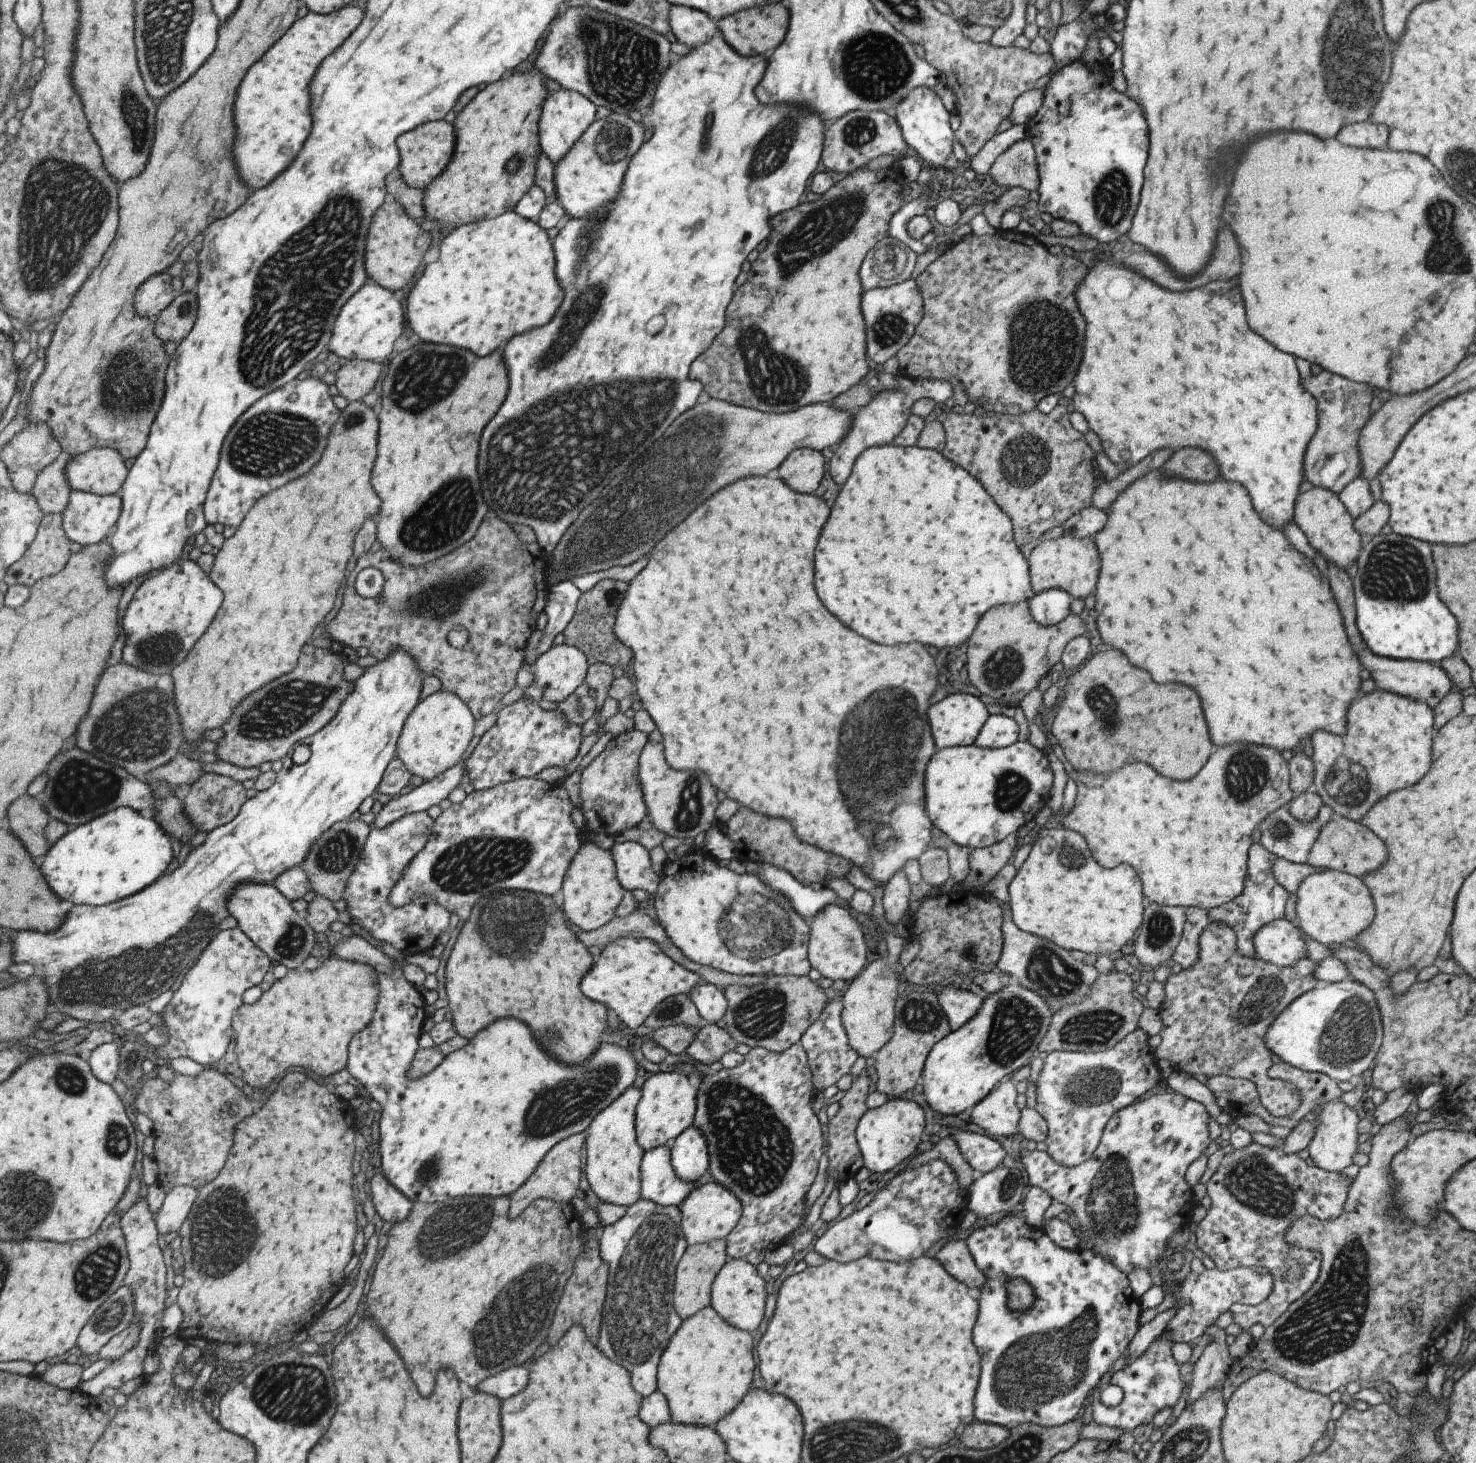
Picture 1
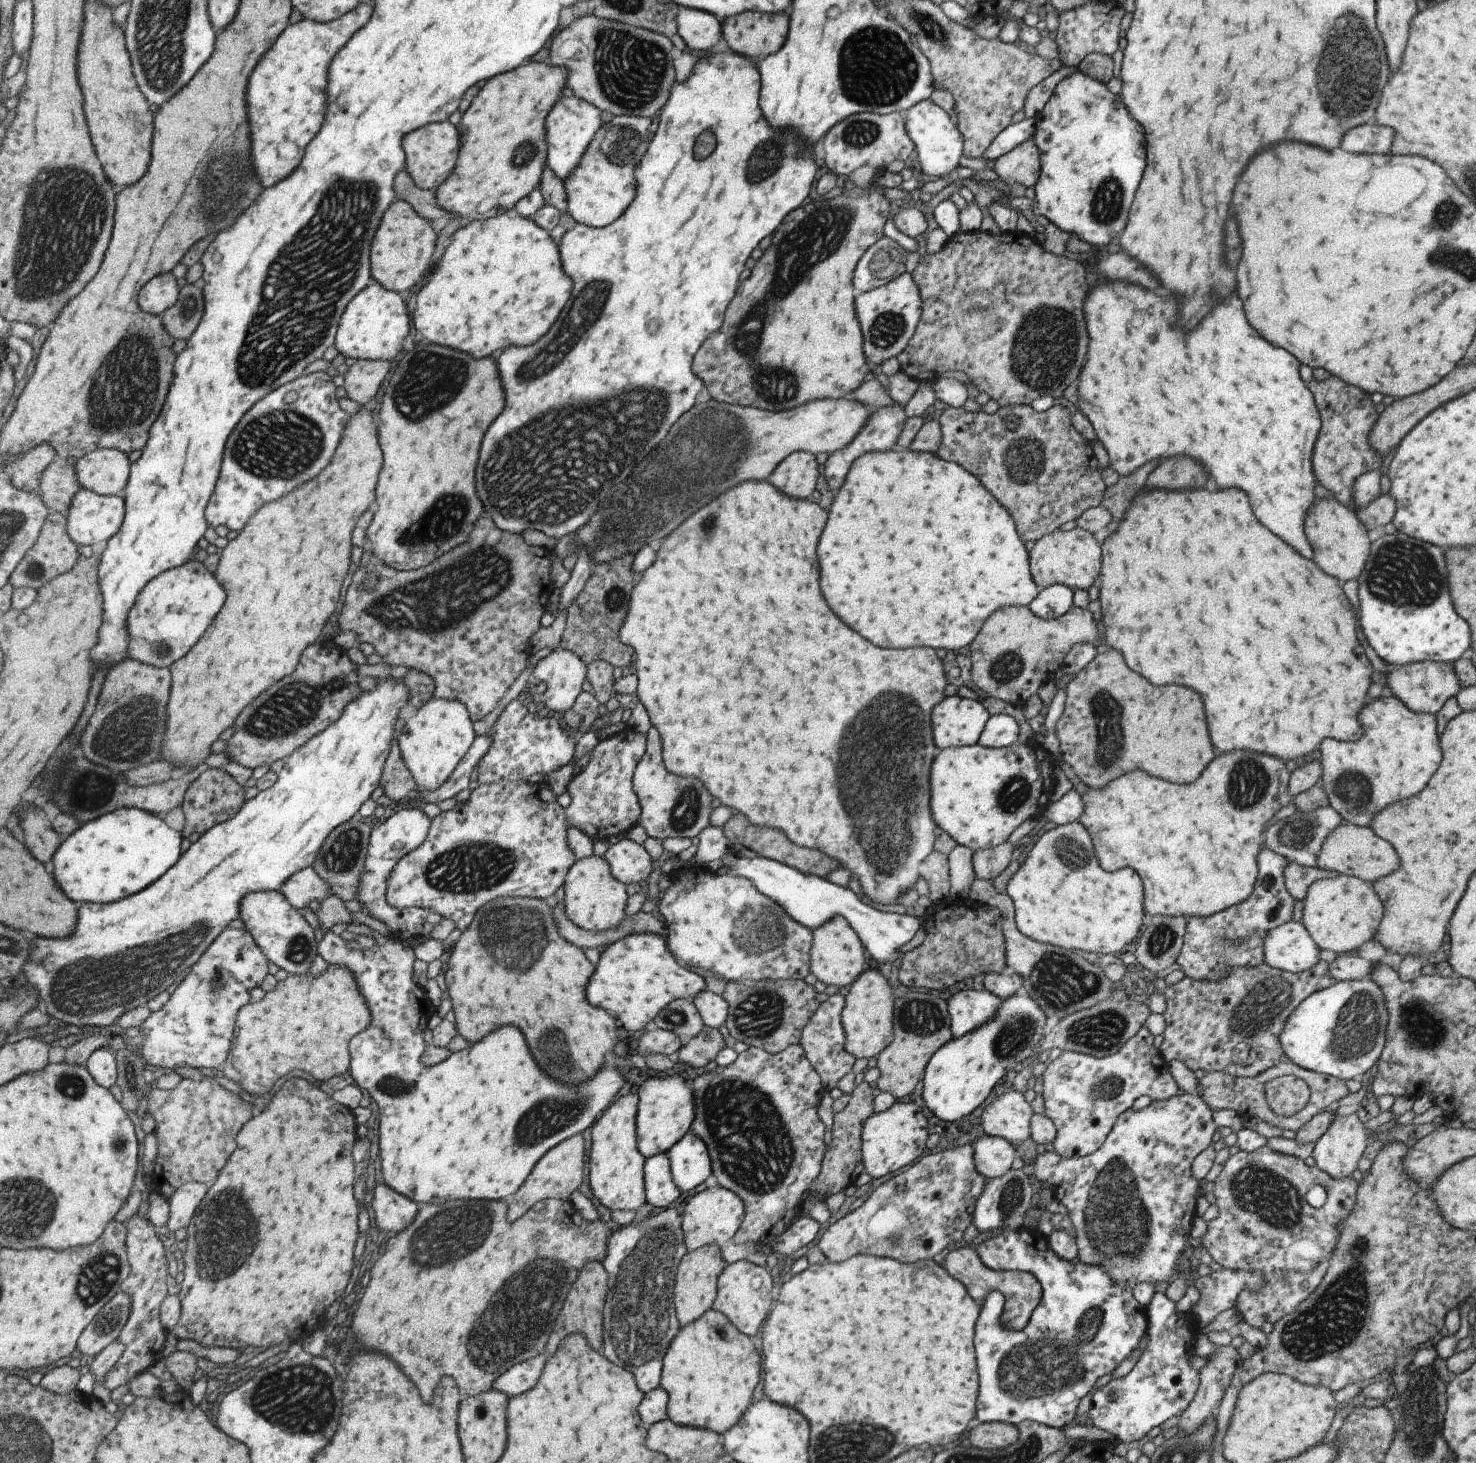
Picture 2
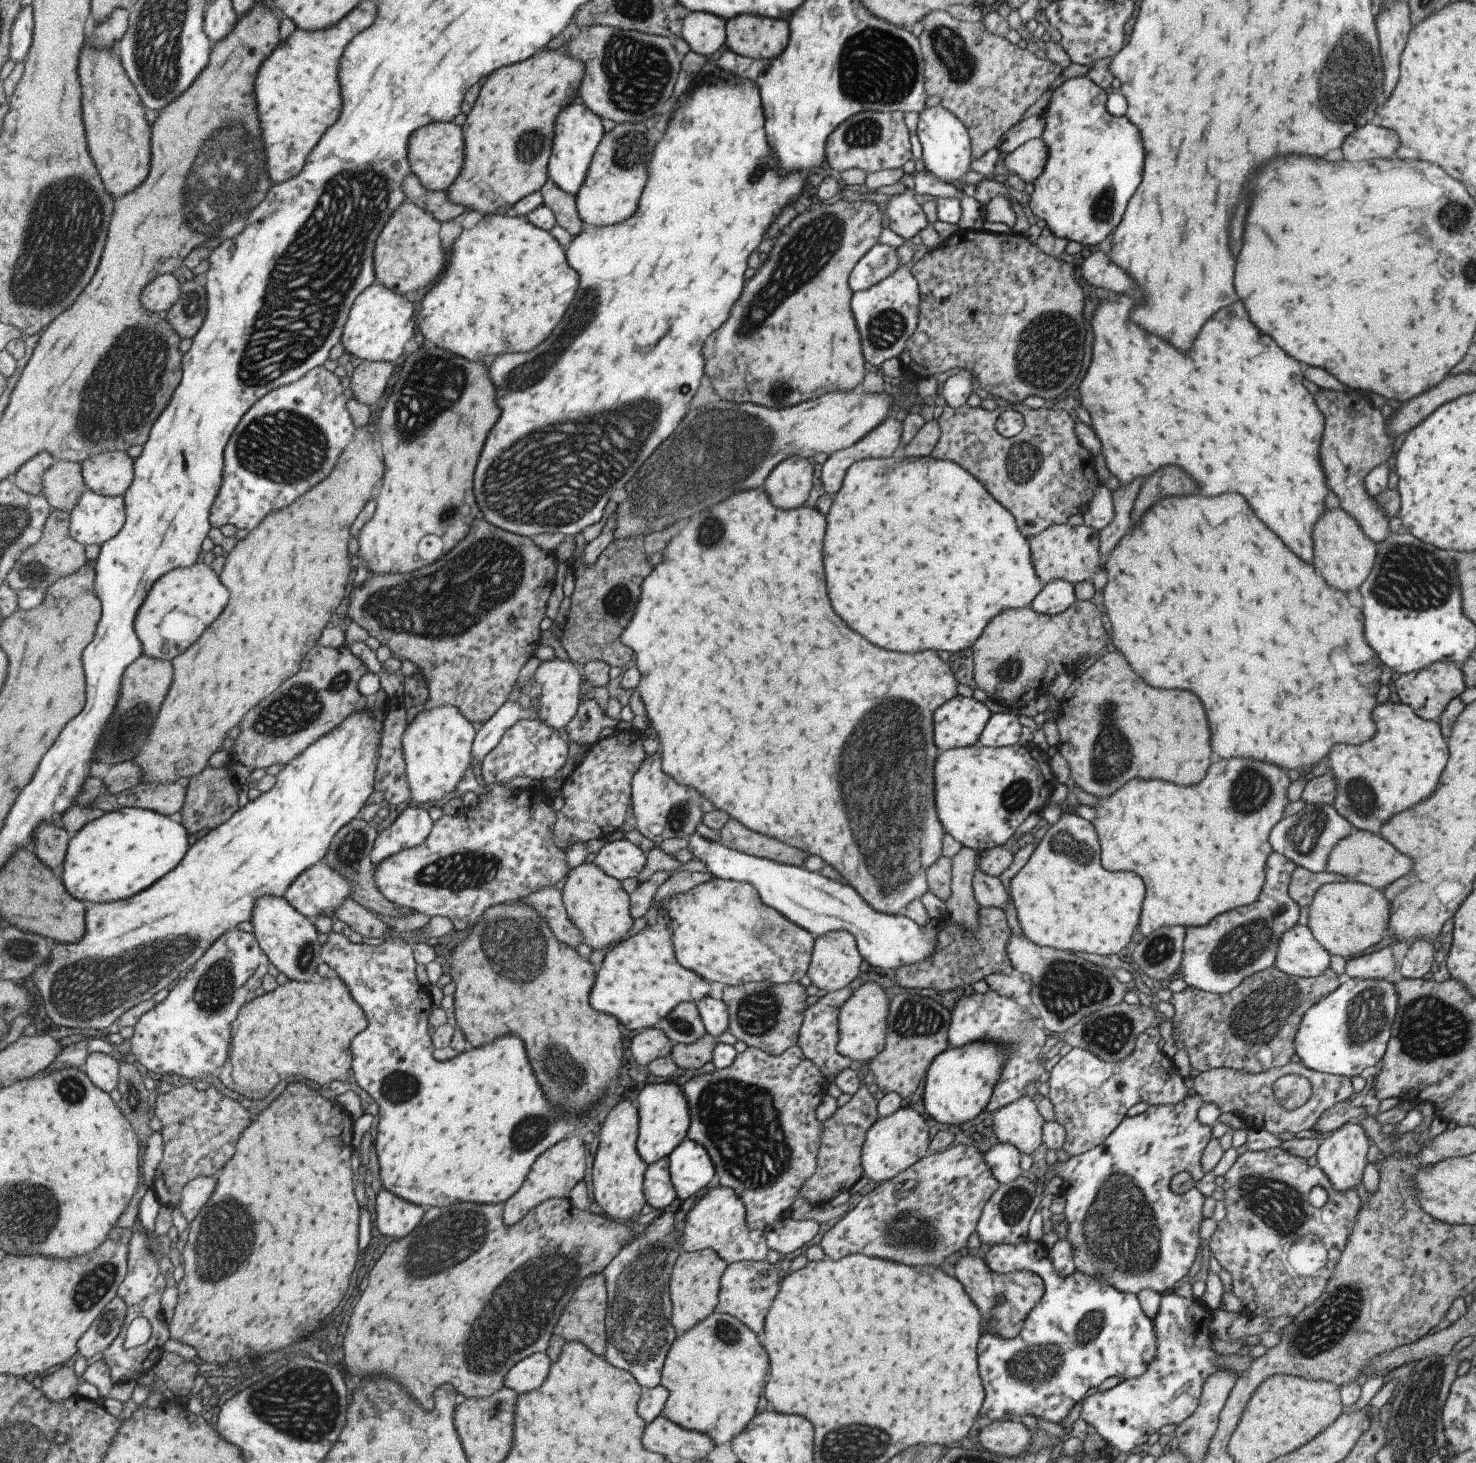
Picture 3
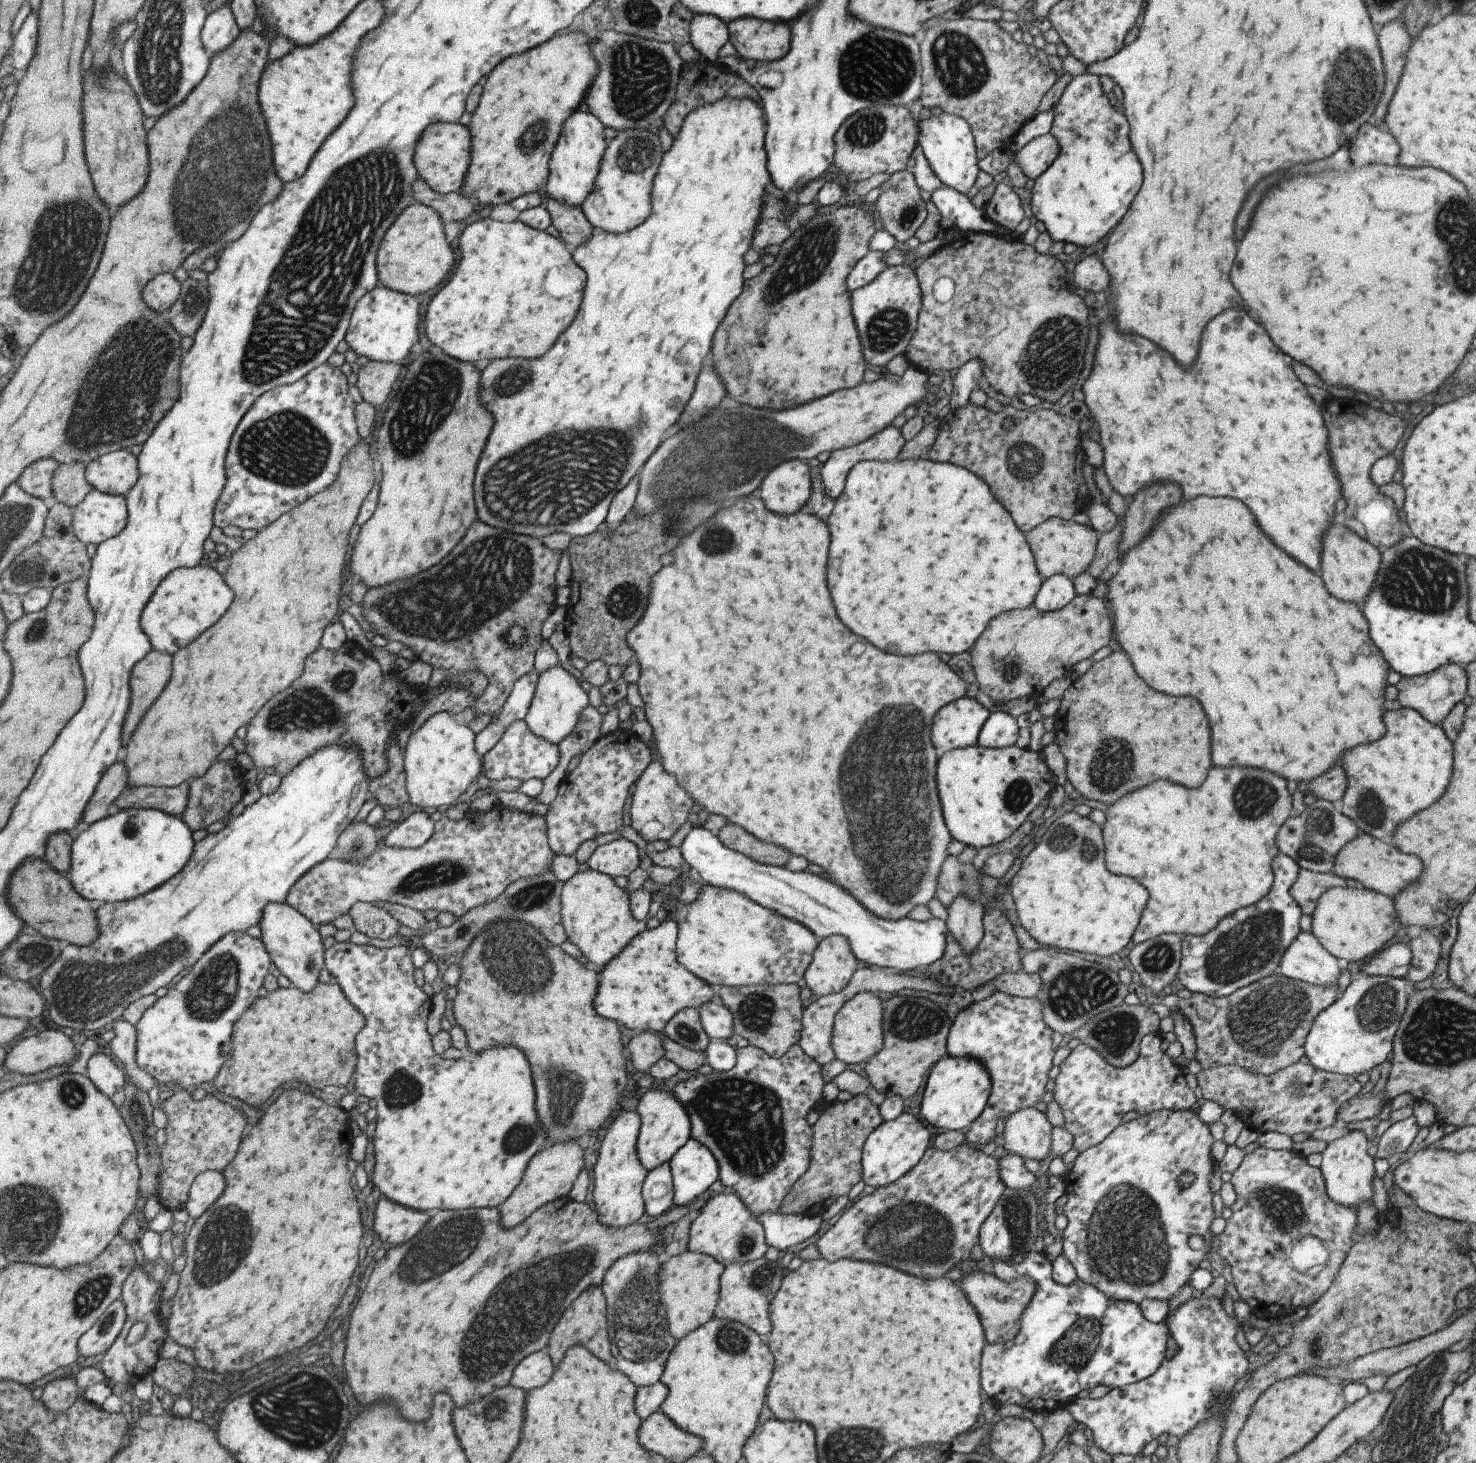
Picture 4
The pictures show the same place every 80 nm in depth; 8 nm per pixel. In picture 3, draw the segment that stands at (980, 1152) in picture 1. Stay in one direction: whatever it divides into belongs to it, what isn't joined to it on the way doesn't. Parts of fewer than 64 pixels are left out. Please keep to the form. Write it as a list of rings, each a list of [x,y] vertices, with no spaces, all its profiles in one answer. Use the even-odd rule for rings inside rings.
[[[995,1139],[992,1140],[995,1143],[982,1152],[982,1159],[998,1184],[1005,1184],[1021,1175],[1021,1170],[1018,1167],[1020,1152],[1012,1144],[1002,1143]]]

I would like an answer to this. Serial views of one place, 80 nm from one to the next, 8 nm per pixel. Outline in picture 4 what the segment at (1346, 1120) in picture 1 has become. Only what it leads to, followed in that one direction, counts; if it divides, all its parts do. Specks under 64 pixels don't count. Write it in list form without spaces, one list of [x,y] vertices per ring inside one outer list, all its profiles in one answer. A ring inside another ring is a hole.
[[[1352,1129],[1340,1138],[1329,1141],[1321,1153],[1321,1171],[1326,1195],[1333,1201],[1357,1209],[1360,1200],[1371,1200],[1371,1178],[1373,1178],[1373,1160],[1367,1154],[1369,1142],[1366,1132]]]

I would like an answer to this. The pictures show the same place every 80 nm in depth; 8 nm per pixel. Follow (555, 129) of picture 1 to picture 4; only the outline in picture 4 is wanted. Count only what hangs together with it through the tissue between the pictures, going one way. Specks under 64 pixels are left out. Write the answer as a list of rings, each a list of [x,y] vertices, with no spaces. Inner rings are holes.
[[[578,109],[563,121],[548,162],[548,177],[543,188],[545,194],[567,206],[580,206],[594,185],[599,161],[606,147],[607,139],[603,137],[603,128],[597,117],[589,111]]]

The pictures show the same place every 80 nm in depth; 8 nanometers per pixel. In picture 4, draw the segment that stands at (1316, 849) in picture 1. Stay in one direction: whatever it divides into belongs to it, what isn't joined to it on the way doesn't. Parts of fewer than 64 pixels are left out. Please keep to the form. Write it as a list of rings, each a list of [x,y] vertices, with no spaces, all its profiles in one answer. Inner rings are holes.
[[[1359,832],[1352,841],[1346,842],[1346,845],[1343,845],[1335,853],[1330,872],[1338,877],[1352,880],[1358,886],[1393,898],[1394,894],[1399,892],[1403,886],[1413,882],[1419,876],[1421,866],[1422,862],[1419,858],[1409,856],[1409,854],[1401,854],[1391,844]]]

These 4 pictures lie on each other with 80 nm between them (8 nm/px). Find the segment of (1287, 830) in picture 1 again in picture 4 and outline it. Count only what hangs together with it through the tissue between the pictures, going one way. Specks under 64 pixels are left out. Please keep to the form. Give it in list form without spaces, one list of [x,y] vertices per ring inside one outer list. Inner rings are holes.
[[[1316,799],[1307,805],[1298,816],[1286,818],[1276,832],[1274,843],[1278,852],[1291,858],[1299,869],[1304,868],[1313,873],[1329,873],[1335,853],[1358,834],[1355,823],[1343,816],[1336,804]]]

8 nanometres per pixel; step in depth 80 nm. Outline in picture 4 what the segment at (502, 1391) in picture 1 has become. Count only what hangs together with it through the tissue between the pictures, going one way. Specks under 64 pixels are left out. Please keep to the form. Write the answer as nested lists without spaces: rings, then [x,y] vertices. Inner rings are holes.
[[[536,1350],[528,1354],[512,1370],[508,1384],[512,1387],[524,1390],[539,1388],[553,1372],[553,1366],[549,1355],[545,1350]]]

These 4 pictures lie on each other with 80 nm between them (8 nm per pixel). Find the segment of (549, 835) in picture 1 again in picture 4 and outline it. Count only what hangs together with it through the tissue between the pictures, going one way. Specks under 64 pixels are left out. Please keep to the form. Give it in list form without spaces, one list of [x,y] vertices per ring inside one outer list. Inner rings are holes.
[[[495,804],[491,810],[479,813],[478,818],[473,821],[464,817],[451,820],[443,816],[434,822],[433,832],[423,846],[417,848],[384,846],[375,851],[365,863],[339,861],[330,856],[295,883],[286,902],[304,914],[316,927],[333,924],[339,917],[347,915],[351,907],[359,901],[373,904],[377,901],[389,901],[421,912],[449,912],[454,916],[453,920],[457,920],[469,910],[494,901],[512,882],[551,872],[554,856],[546,837],[545,815],[538,816]]]

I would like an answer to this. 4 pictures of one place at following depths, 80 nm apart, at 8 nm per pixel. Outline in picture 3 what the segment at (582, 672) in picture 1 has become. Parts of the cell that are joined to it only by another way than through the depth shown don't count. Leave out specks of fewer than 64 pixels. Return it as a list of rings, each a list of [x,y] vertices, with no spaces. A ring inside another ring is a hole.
[[[553,657],[540,662],[532,675],[535,687],[532,705],[538,714],[537,721],[543,721],[557,732],[562,732],[574,716],[580,701],[581,688],[584,688],[580,665]]]

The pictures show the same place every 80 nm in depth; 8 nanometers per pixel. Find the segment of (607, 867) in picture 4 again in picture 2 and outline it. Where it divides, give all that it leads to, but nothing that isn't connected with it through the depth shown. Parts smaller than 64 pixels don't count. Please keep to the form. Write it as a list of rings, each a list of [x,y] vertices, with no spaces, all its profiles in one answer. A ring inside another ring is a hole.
[[[629,839],[609,845],[602,857],[607,861],[613,878],[624,885],[644,882],[652,870],[652,859],[643,845]]]

